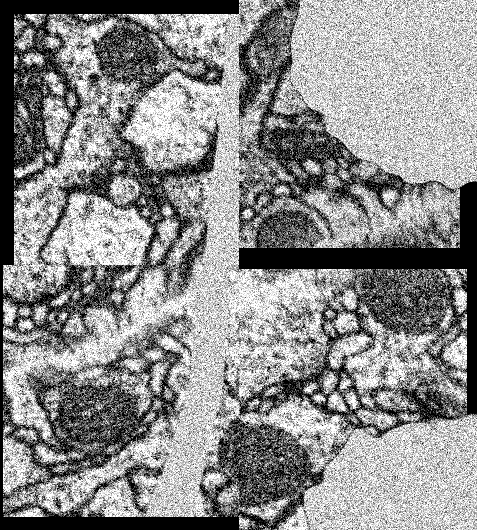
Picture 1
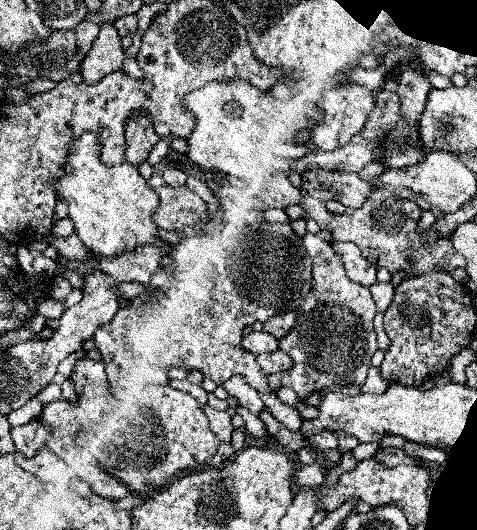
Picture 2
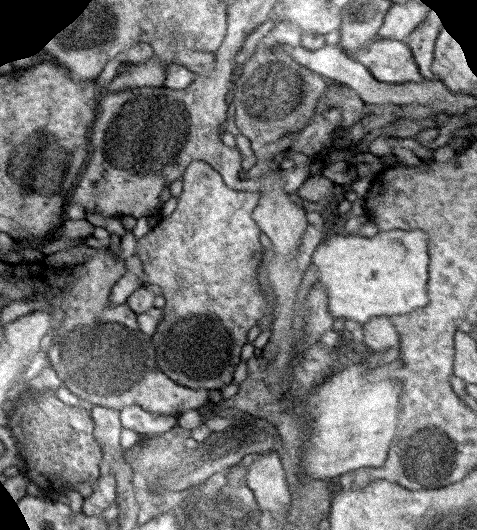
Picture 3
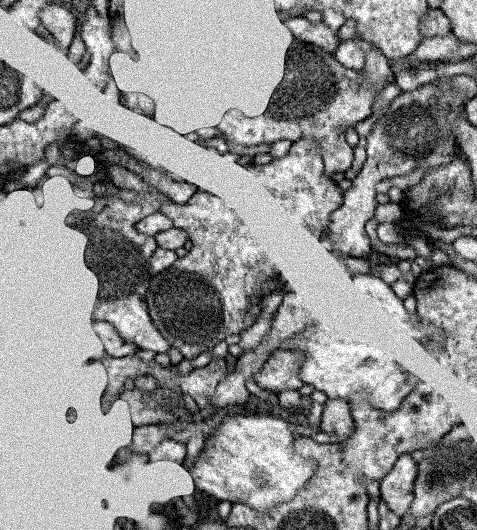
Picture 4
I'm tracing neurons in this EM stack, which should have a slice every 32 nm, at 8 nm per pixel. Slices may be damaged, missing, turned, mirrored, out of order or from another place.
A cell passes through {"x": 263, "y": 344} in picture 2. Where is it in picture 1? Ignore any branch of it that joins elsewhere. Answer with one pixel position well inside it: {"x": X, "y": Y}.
{"x": 347, "y": 322}

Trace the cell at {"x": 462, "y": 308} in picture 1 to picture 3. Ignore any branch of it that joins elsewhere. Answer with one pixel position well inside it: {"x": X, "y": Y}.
{"x": 48, "y": 378}

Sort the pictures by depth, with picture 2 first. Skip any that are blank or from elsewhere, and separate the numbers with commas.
2, 4, 3, 1

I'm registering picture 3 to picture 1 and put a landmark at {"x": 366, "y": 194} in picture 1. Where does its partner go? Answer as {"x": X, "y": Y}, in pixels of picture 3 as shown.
{"x": 151, "y": 427}

